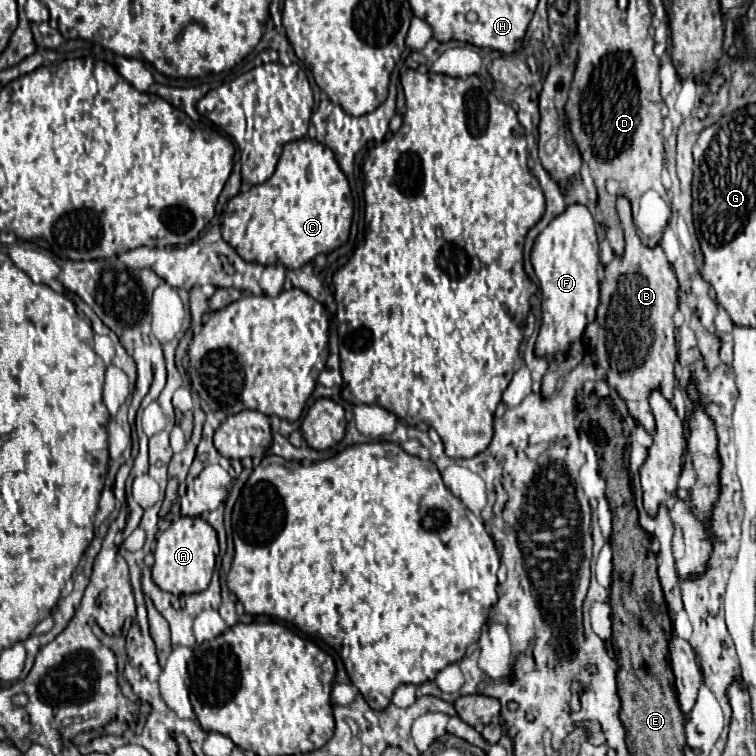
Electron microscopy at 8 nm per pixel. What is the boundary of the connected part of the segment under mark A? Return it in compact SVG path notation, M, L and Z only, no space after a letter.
M181 516L165 528L157 538L155 548L155 564L153 564L153 582L171 594L193 594L203 592L209 582L215 568L215 558L219 552L217 532L215 528L205 522L203 518L189 518Z

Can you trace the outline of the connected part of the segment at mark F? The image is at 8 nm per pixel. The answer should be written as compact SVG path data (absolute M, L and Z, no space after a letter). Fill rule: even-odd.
M571 204L535 238L531 248L531 264L541 284L541 316L543 324L537 336L535 352L547 358L563 358L563 350L581 338L585 326L595 320L599 304L599 248L595 222L587 206Z

